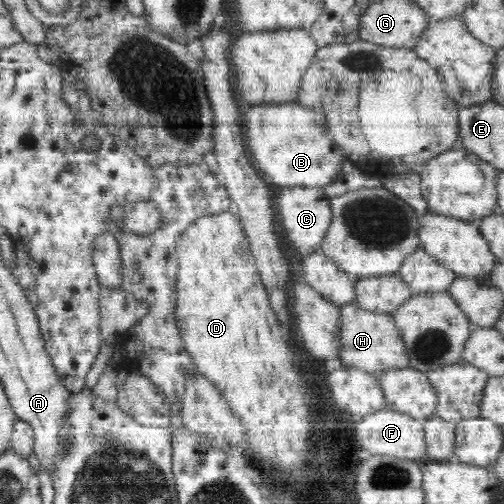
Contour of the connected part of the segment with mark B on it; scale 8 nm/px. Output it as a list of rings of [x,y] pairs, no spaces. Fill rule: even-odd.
[[[290,102],[252,106],[244,112],[241,127],[246,128],[245,146],[249,152],[249,160],[269,184],[283,187],[323,187],[336,178],[345,161],[344,154],[342,149],[336,148],[336,143],[324,130],[324,124],[316,124],[320,120],[324,120],[324,116],[318,114],[316,109],[308,110]]]

